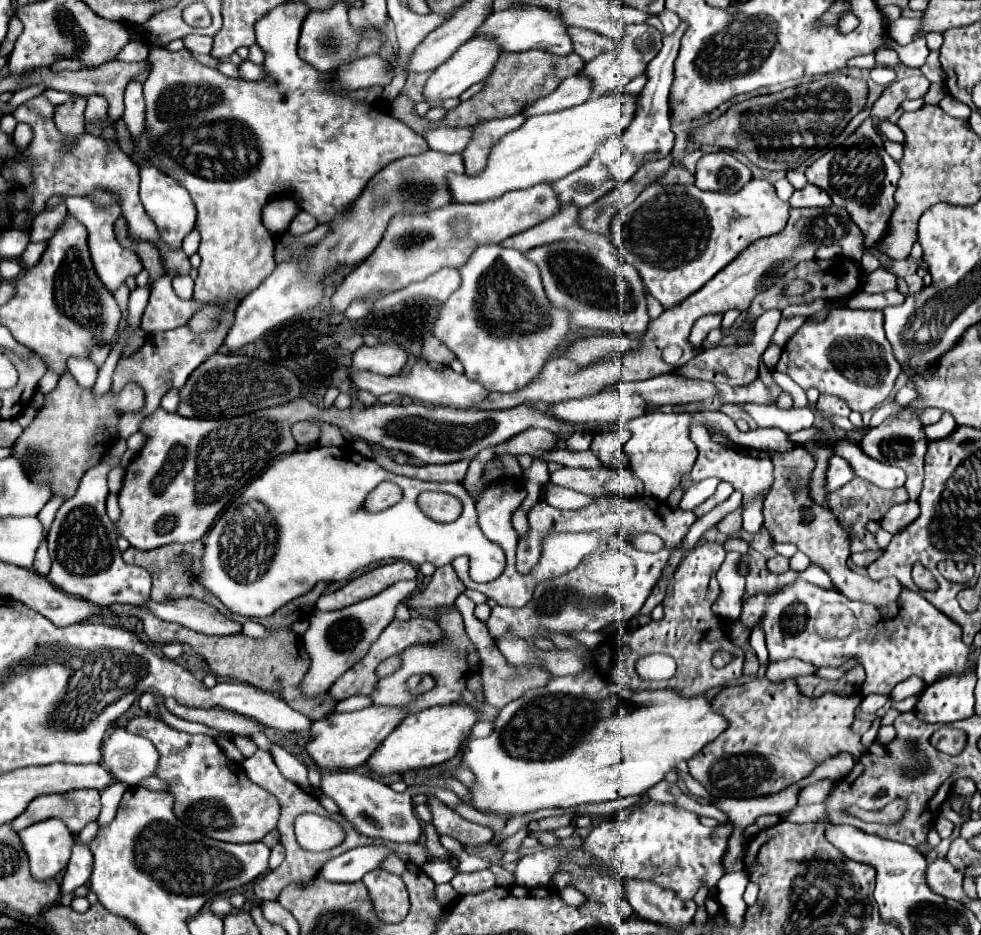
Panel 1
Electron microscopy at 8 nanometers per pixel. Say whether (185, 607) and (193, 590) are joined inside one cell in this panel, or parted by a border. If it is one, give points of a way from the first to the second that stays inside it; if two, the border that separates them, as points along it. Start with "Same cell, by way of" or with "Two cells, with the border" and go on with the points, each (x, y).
Two cells, with the border (151, 599), (157, 603), (166, 603), (183, 597), (197, 598), (221, 611)

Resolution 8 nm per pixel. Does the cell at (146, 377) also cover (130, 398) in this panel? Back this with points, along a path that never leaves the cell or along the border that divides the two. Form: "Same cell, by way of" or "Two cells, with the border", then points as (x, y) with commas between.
Two cells, with the border (111, 391), (118, 393), (129, 381), (132, 381), (138, 383), (145, 394), (145, 404), (141, 412), (122, 414), (119, 417), (118, 430), (120, 438)

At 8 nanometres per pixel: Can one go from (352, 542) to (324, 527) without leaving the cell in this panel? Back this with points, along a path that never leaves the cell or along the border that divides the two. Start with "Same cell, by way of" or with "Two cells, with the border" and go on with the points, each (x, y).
Same cell, by way of (338, 534)

